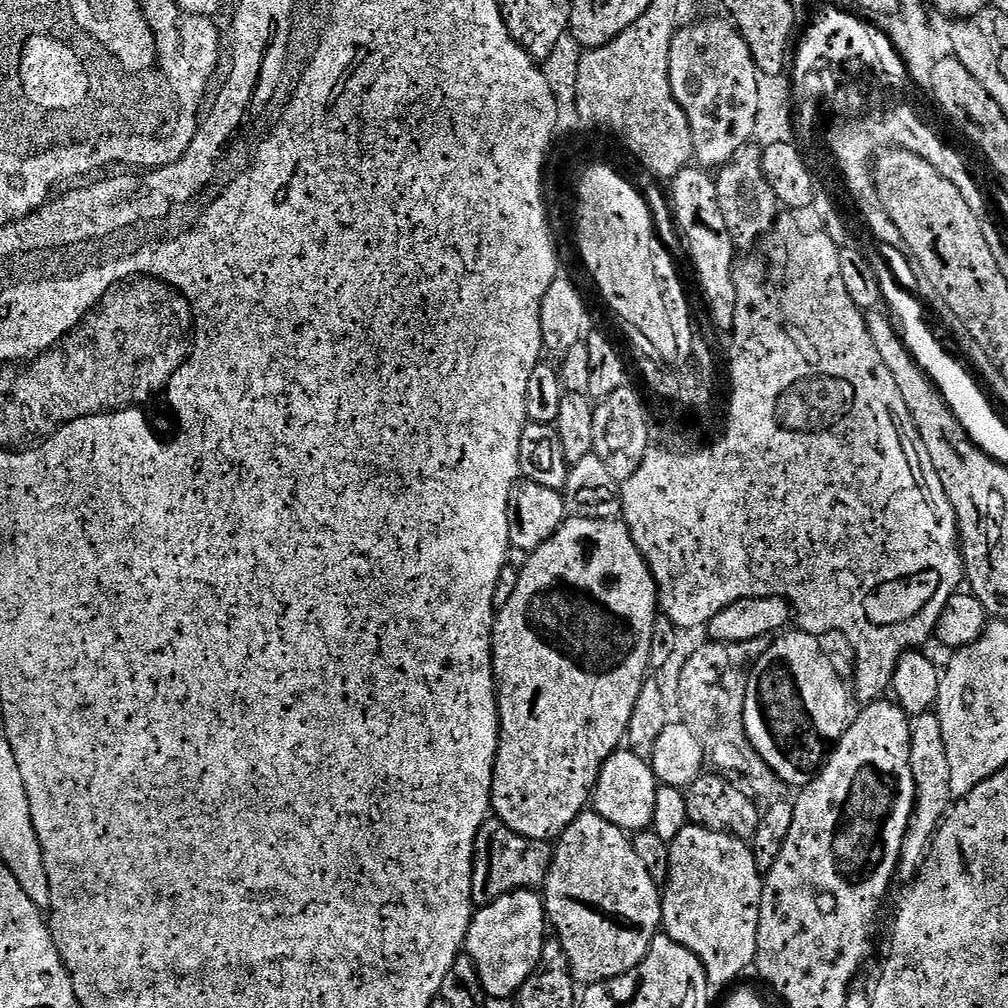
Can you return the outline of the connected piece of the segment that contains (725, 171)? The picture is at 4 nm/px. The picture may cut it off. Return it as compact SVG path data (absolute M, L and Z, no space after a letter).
M756 146L740 148L732 159L715 173L718 204L726 220L726 226L735 240L735 247L742 250L752 243L763 241L777 227L776 215L782 205L763 170L761 149Z

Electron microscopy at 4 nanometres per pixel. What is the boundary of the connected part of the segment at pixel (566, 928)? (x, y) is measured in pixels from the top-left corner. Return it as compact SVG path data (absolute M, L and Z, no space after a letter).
M585 810L558 837L554 848L552 873L542 889L544 911L551 927L553 924L560 935L563 955L567 956L575 979L584 986L613 980L637 968L647 958L654 938L662 932L664 900L661 885L654 882L641 849L628 840L631 840L629 833L624 829L614 826L595 810Z

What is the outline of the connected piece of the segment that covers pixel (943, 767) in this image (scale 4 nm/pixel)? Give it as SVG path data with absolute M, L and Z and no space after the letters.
M928 713L912 720L911 772L916 784L915 808L910 825L910 842L903 846L901 861L905 867L921 862L948 803L954 800L950 784L950 762L946 755L945 736L942 734L939 715Z

